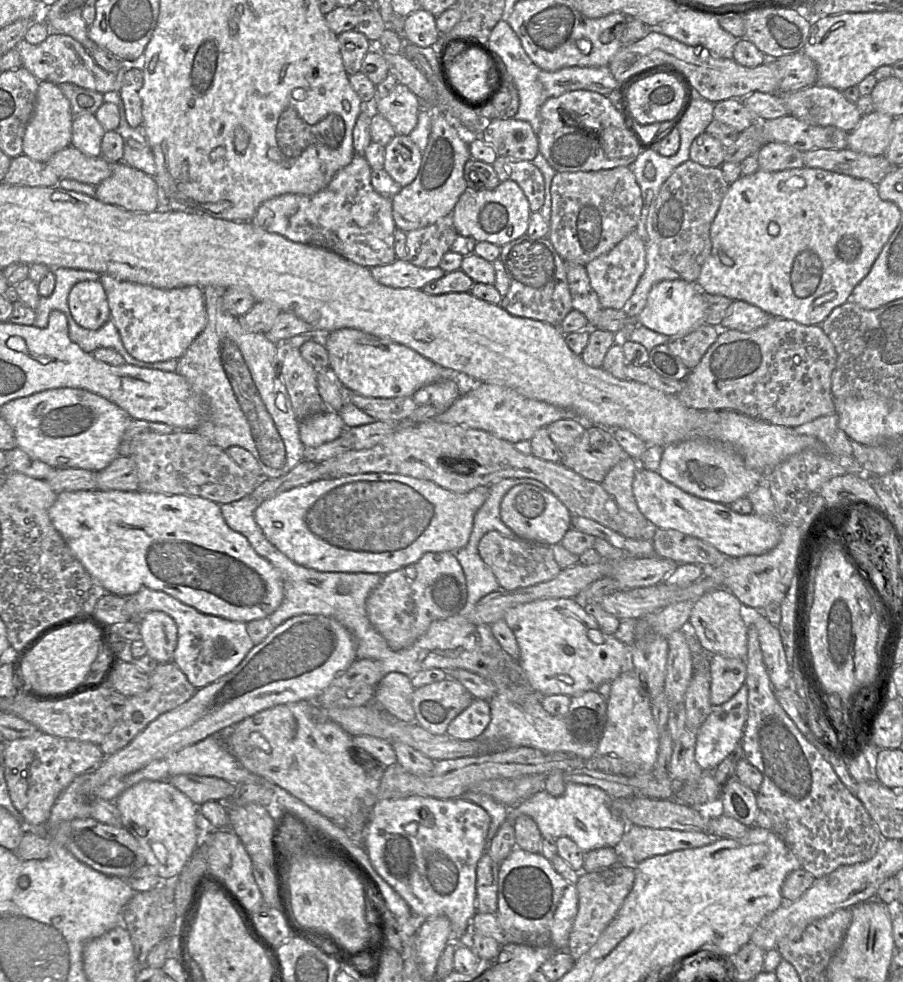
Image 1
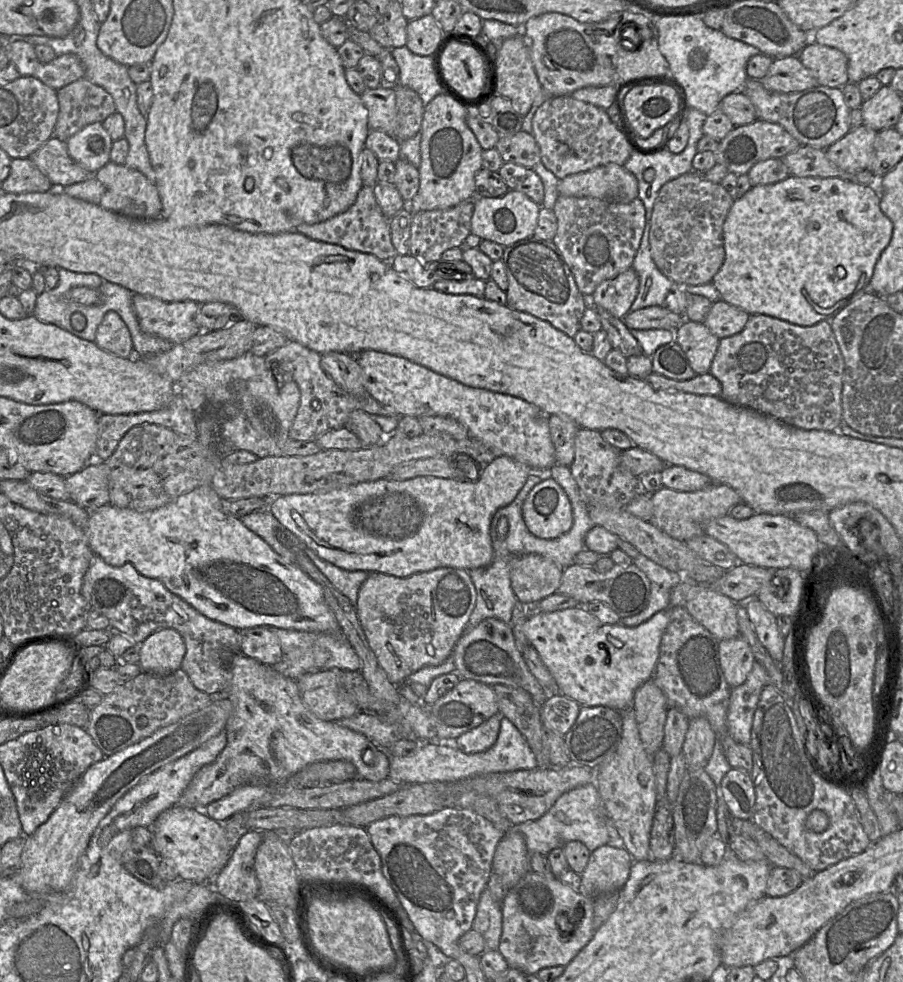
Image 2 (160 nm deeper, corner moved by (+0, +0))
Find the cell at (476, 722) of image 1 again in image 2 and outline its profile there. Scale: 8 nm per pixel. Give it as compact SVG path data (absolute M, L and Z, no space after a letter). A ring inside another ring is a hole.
M500 714L493 715L479 726L461 734L452 743L467 754L488 750L497 740L500 727Z

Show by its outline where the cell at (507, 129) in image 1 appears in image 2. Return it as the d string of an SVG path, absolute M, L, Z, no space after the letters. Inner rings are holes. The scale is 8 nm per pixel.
M523 130L512 136L500 137L495 148L504 162L532 168L541 161L540 148L535 138Z

